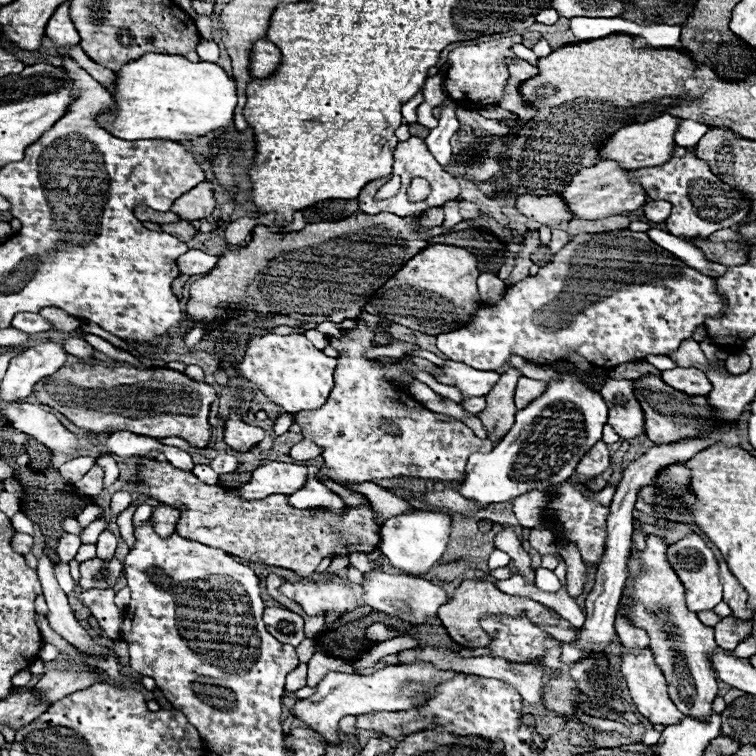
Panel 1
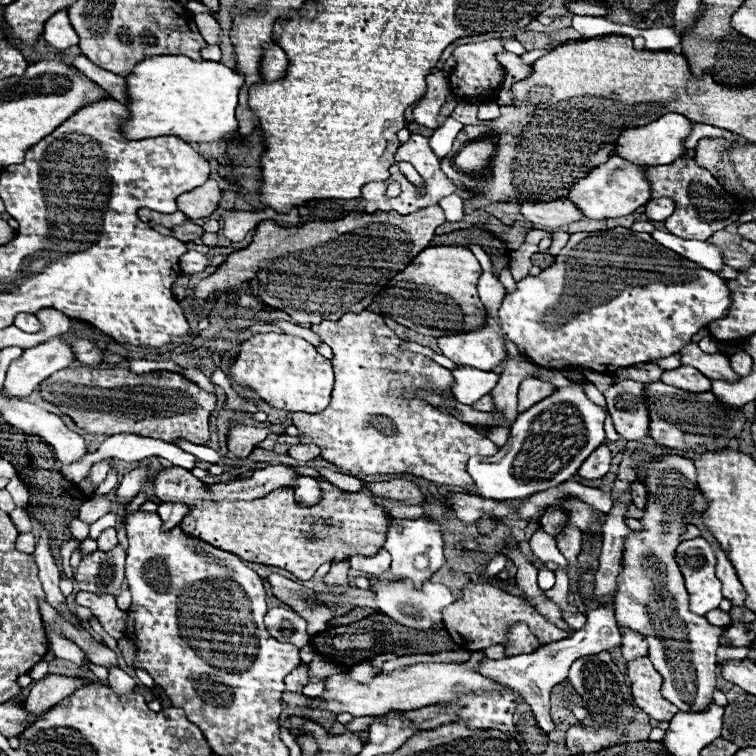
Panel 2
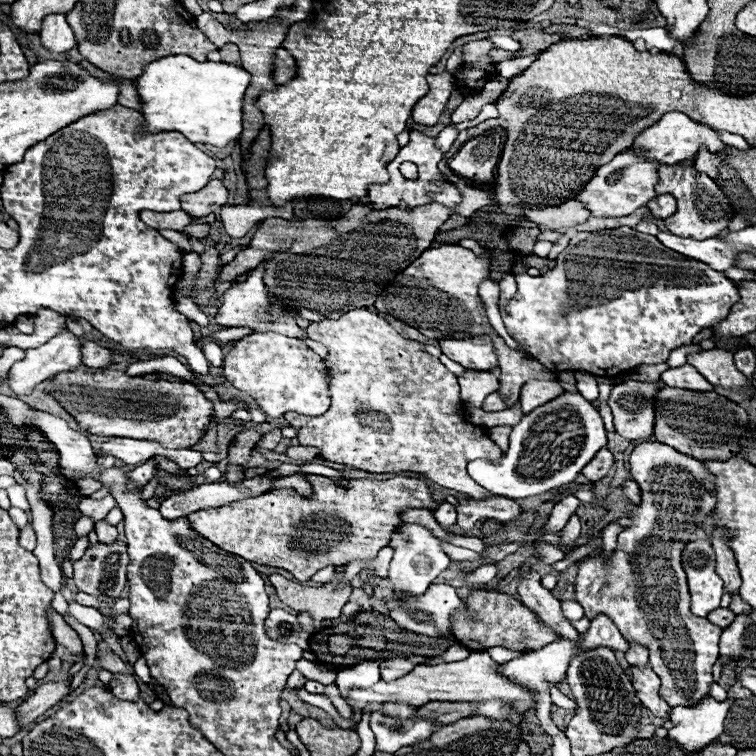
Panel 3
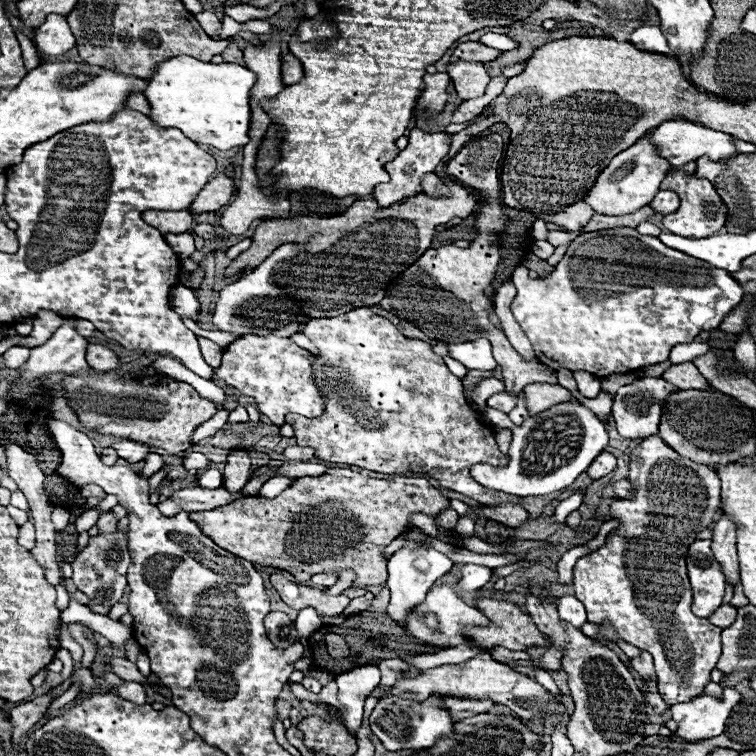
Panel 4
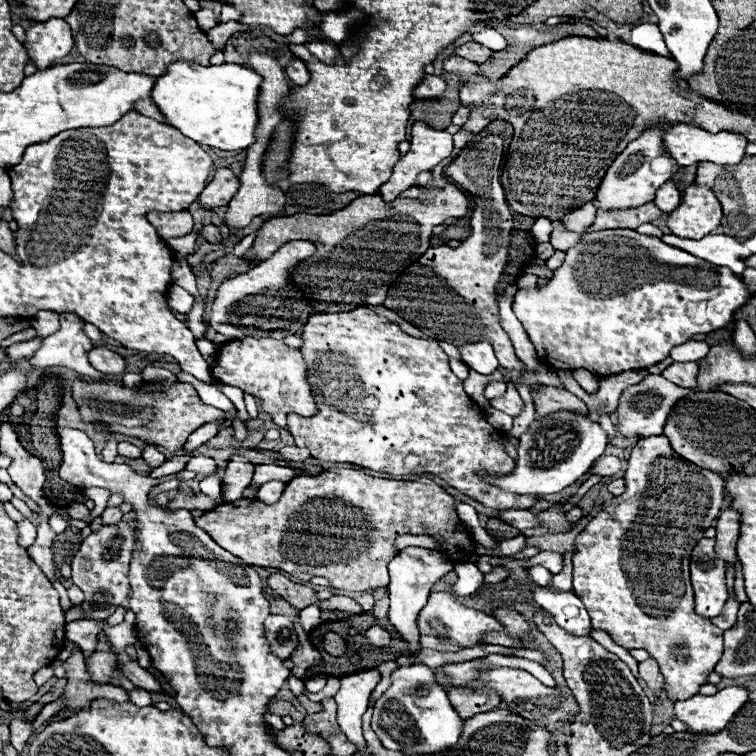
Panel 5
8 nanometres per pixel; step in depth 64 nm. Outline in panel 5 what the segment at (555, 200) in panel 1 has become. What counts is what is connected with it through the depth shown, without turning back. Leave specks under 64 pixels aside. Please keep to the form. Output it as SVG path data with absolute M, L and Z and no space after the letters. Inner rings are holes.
M588 202L588 204L582 204L582 206L574 208L574 210L568 212L566 216L562 216L560 222L562 222L568 230L584 234L586 228L594 222L594 218L596 218L596 208Z

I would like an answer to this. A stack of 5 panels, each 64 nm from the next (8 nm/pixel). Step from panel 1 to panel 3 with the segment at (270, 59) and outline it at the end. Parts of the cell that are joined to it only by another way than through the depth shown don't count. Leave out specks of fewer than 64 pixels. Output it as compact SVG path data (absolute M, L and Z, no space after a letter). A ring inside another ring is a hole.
M278 48L276 50L276 60L274 60L274 72L272 72L272 78L276 84L282 84L282 82L288 82L294 78L296 70L294 70L296 62L294 58L284 50L284 48Z

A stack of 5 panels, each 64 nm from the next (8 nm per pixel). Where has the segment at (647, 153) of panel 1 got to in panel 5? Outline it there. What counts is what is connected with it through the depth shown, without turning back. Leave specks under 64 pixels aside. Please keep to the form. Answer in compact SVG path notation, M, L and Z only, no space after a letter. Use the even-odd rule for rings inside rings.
M672 124L666 132L664 132L664 148L666 152L676 160L676 164L680 166L690 166L690 164L698 164L700 160L708 160L714 164L722 164L722 166L732 166L738 164L744 156L744 146L748 144L748 140L744 140L740 134L736 132L718 132L712 134L708 130L702 130L698 126L692 124Z

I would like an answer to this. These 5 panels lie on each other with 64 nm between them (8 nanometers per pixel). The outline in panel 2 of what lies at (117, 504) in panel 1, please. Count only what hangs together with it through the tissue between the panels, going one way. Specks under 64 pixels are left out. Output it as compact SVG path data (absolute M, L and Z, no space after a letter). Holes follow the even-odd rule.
M136 468L128 472L116 490L116 504L126 506L140 492L144 482L148 482L148 468Z

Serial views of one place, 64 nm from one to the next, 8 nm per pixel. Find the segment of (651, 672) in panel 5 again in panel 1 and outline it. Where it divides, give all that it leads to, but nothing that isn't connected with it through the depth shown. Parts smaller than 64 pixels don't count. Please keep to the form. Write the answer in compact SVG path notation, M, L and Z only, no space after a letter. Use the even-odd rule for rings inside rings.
M618 608L618 612L616 612L614 628L616 628L616 634L618 634L618 638L620 638L620 642L622 642L624 648L646 648L646 646L648 646L648 634L646 634L642 628L634 626L634 624L620 612L620 608Z

